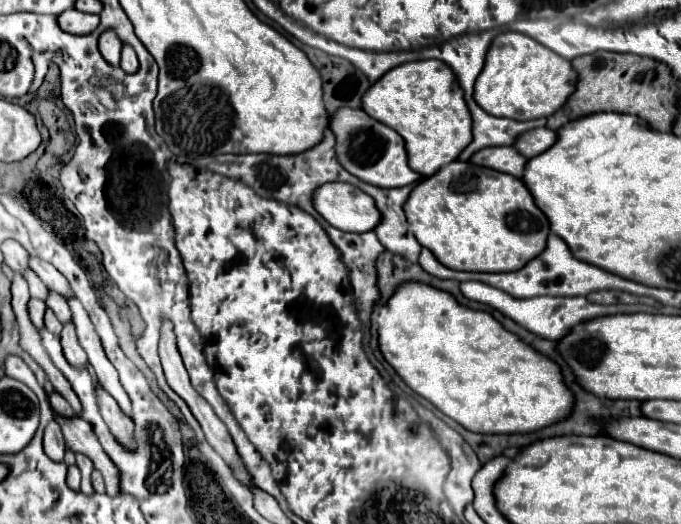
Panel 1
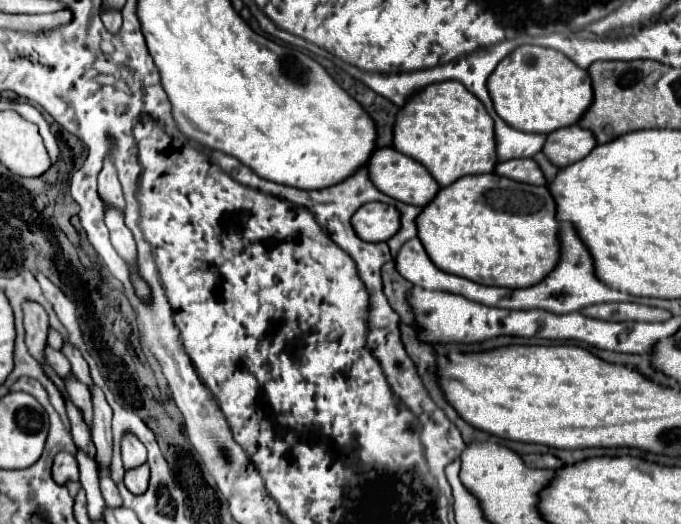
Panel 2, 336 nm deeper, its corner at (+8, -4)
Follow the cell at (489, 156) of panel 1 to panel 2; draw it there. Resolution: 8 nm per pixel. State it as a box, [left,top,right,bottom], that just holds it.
[495,158,545,186]

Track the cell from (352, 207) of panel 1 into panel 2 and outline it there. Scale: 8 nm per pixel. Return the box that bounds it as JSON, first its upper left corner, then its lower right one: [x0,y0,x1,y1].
[351,202,401,242]

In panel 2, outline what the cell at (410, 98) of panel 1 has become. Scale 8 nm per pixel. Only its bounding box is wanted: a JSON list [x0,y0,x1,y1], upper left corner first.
[393,80,497,188]

